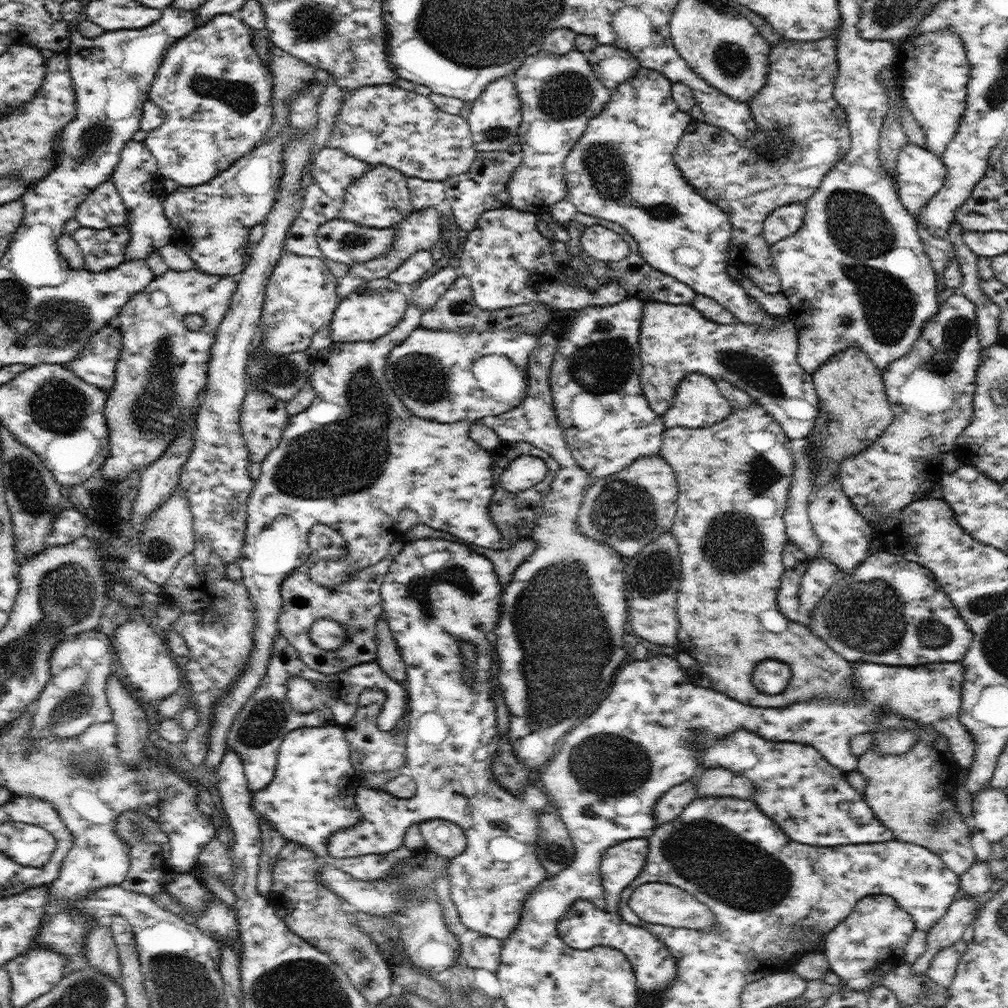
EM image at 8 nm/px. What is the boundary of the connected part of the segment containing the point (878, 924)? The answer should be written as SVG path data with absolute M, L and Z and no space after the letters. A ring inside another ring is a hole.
M885 894L861 898L854 910L824 938L824 952L830 970L844 981L840 989L868 993L880 985L888 971L904 963L904 947L916 929L912 917L900 907L896 899Z

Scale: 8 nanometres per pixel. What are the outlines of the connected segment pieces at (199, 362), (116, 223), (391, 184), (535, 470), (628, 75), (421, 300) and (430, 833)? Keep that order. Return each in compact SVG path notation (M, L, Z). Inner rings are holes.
M191 268L185 271L168 269L120 309L119 329L122 331L122 350L116 362L115 383L108 393L104 416L110 428L110 452L102 466L103 480L120 482L132 472L141 472L163 456L180 434L180 420L188 420L188 416L197 416L198 398L206 388L208 360L212 344L217 335L218 326L230 308L232 295L236 290L238 277L230 275L220 276ZM188 314L199 314L204 325L197 331L186 328L184 317Z
M106 180L79 204L75 219L80 223L80 227L101 230L126 226L127 214L114 182Z
M376 166L368 170L362 178L354 180L344 194L340 206L340 219L356 222L358 226L384 229L395 227L413 212L412 200L408 190L408 176L386 166Z
M522 455L503 470L500 482L508 492L515 493L542 482L547 472L547 464L541 458Z
M599 44L588 58L594 74L611 91L634 78L641 67L634 54L614 45Z
M446 266L434 275L421 280L420 285L412 294L412 301L422 309L422 312L430 309L440 299L440 295L444 294L454 284L460 273L452 266Z
M442 819L426 820L420 823L420 832L425 848L437 856L451 859L465 852L467 838L458 824Z

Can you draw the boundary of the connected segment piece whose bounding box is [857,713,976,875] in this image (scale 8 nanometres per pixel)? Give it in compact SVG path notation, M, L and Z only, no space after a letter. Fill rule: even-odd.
M891 713L878 714L877 726L870 732L872 738L876 737L878 731L884 729L906 729L916 730L918 733L918 742L904 754L888 754L882 756L878 754L878 742L873 740L871 747L858 757L858 770L865 779L864 795L868 806L873 810L876 818L880 818L892 832L894 838L902 842L913 842L917 845L924 846L936 854L948 868L952 869L957 875L964 874L974 863L974 849L972 844L972 832L968 830L968 822L961 816L956 800L956 788L958 786L959 766L954 761L950 742L942 734L938 734L934 728L920 727L917 723L909 719L902 719Z

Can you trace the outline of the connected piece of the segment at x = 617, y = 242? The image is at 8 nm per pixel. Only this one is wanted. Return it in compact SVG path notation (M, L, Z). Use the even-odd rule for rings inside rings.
M598 224L584 230L581 244L586 255L606 262L617 262L630 253L628 244L620 235Z

